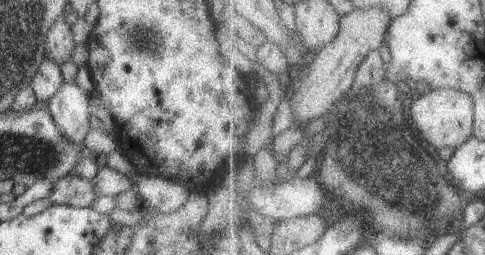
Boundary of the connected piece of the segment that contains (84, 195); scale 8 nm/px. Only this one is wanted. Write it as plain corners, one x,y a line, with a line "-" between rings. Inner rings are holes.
70,175
53,182
53,189
48,199
52,204
74,208
91,208
99,206
102,202
91,181

